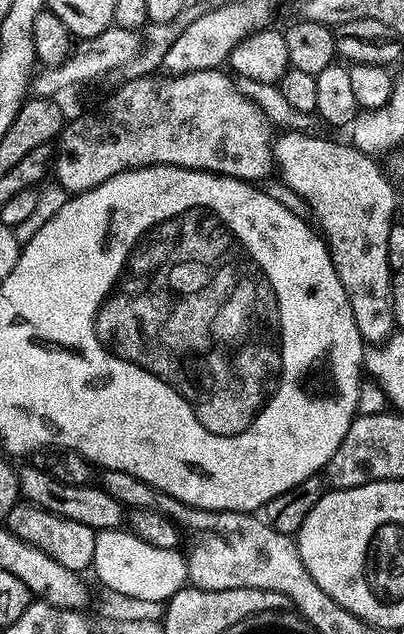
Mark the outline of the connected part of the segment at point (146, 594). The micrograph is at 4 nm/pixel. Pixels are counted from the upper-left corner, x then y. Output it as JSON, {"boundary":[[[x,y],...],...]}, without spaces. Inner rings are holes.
{"boundary":[[[123,528],[97,532],[91,568],[96,569],[96,577],[101,581],[99,584],[105,589],[122,591],[122,595],[130,595],[134,599],[163,603],[178,590],[185,588],[188,581],[188,562],[183,552],[154,547]]]}

